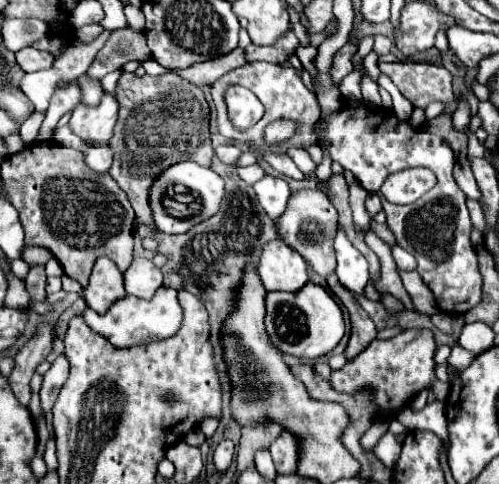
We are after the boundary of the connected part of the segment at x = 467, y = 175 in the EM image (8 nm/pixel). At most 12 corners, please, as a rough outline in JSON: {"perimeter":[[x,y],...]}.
{"perimeter":[[465,158],[455,166],[455,180],[467,198],[481,204],[481,190]]}

